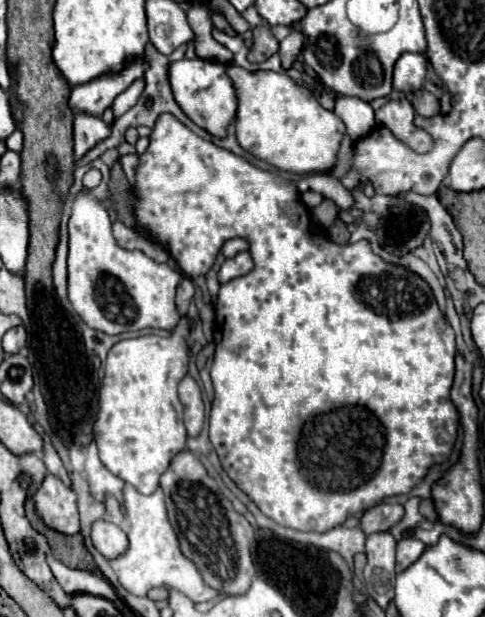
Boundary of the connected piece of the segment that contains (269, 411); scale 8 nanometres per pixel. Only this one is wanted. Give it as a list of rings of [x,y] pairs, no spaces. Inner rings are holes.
[[[161,115],[159,121],[157,121],[157,125],[153,127],[149,139],[151,139],[151,143],[149,143],[147,151],[139,157],[139,165],[137,165],[137,169],[135,169],[135,187],[133,187],[133,191],[135,191],[135,203],[133,203],[133,213],[135,213],[137,225],[139,225],[141,229],[145,229],[153,239],[157,239],[159,245],[165,247],[165,237],[167,237],[169,253],[173,255],[175,261],[179,261],[179,269],[181,269],[187,277],[191,277],[191,279],[201,277],[201,275],[207,275],[207,271],[213,267],[215,257],[219,255],[219,251],[221,251],[221,247],[223,247],[223,243],[225,243],[227,239],[233,239],[233,237],[247,237],[249,243],[251,243],[249,251],[251,251],[251,257],[253,257],[253,261],[255,261],[255,269],[253,269],[251,273],[247,273],[247,277],[239,277],[239,279],[233,279],[233,281],[225,283],[223,289],[219,289],[219,295],[217,295],[217,301],[215,301],[215,345],[217,345],[217,349],[215,349],[215,359],[213,359],[213,365],[211,365],[211,379],[213,379],[215,399],[213,399],[213,403],[211,403],[209,439],[211,439],[211,443],[213,443],[213,447],[215,447],[215,451],[217,451],[217,455],[219,455],[219,459],[221,459],[221,463],[223,463],[227,475],[235,481],[235,485],[237,485],[243,493],[247,493],[247,495],[255,501],[255,505],[257,505],[267,517],[271,517],[271,519],[277,521],[279,525],[285,525],[285,527],[291,527],[291,529],[299,529],[299,531],[327,531],[327,529],[331,529],[331,527],[341,525],[349,515],[363,513],[365,509],[369,509],[369,507],[381,503],[383,499],[397,497],[397,495],[407,495],[413,487],[417,487],[417,485],[425,479],[425,475],[429,473],[429,469],[431,469],[433,465],[441,465],[441,463],[445,463],[445,461],[449,459],[449,455],[451,455],[451,451],[453,451],[453,445],[455,445],[455,441],[457,441],[457,431],[459,431],[459,411],[455,409],[455,405],[451,403],[451,397],[449,397],[451,385],[453,385],[453,375],[455,375],[455,353],[457,353],[457,349],[455,349],[455,333],[453,333],[453,327],[449,325],[449,321],[445,319],[445,315],[441,313],[441,309],[437,307],[437,301],[435,301],[435,297],[433,297],[433,293],[431,293],[431,287],[429,287],[419,275],[413,275],[413,273],[409,273],[407,269],[397,267],[397,265],[393,267],[393,265],[385,263],[381,257],[373,255],[373,251],[371,251],[371,247],[369,247],[367,241],[357,241],[357,243],[347,243],[347,245],[335,245],[335,243],[331,243],[325,235],[313,233],[313,227],[315,227],[315,225],[313,225],[313,221],[311,221],[311,211],[309,211],[307,207],[303,207],[303,201],[299,199],[299,193],[297,193],[297,189],[293,187],[291,181],[283,179],[281,175],[263,171],[263,169],[251,165],[247,159],[243,159],[243,157],[239,157],[239,155],[235,155],[235,153],[229,153],[229,151],[225,151],[225,149],[219,149],[219,147],[215,147],[213,143],[207,143],[205,139],[201,139],[201,137],[197,137],[193,131],[189,131],[183,123],[179,123],[173,115]],[[271,301],[277,301],[277,303],[275,303],[275,307],[273,307],[271,311],[267,311],[267,307],[263,307],[263,305],[269,305]]]

